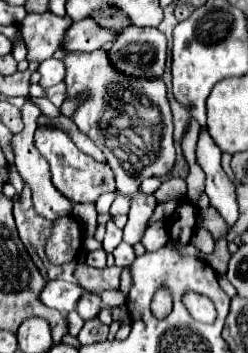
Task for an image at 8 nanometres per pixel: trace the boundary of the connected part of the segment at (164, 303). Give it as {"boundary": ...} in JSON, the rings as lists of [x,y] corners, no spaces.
{"boundary":[[[159,290],[151,302],[151,310],[153,310],[153,316],[163,320],[169,316],[171,312],[171,294],[167,290]]]}

